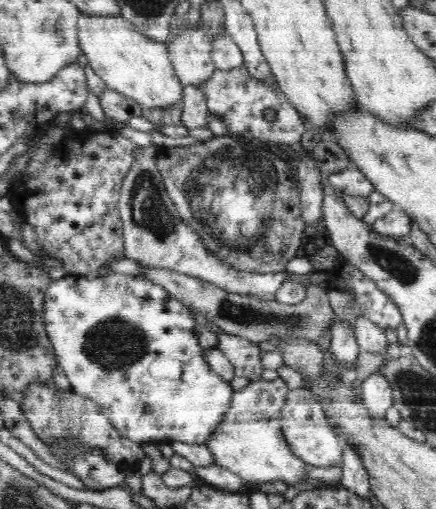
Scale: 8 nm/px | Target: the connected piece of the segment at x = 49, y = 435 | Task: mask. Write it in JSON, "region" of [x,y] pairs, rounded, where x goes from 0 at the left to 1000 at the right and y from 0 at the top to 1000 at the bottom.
{"region":[[[124,749],[69,754],[60,760],[50,786],[50,811],[60,813],[69,839],[106,876],[133,872],[147,888],[193,882],[202,890],[239,890],[239,900],[257,906],[257,912],[280,925],[317,921],[335,896],[323,870],[284,861],[271,843],[257,841],[259,833],[239,817],[225,792],[174,774],[138,774],[124,758]]]}

